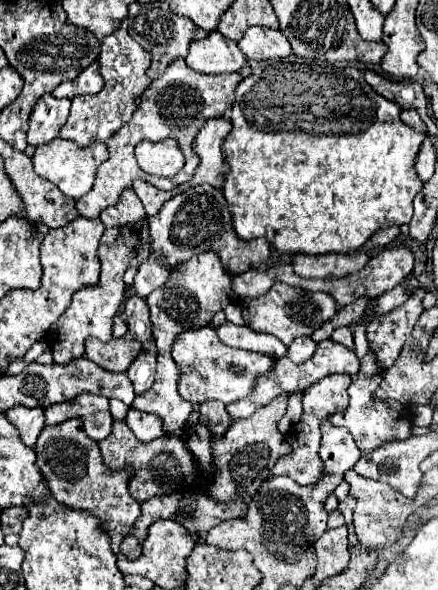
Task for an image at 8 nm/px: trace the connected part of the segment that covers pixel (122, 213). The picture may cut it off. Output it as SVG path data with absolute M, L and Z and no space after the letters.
M125 190L125 194L121 194L117 206L111 206L109 210L103 210L101 212L101 222L105 226L121 228L121 226L127 226L131 222L143 220L145 216L147 216L145 214L145 208L139 202L137 194L133 190Z

